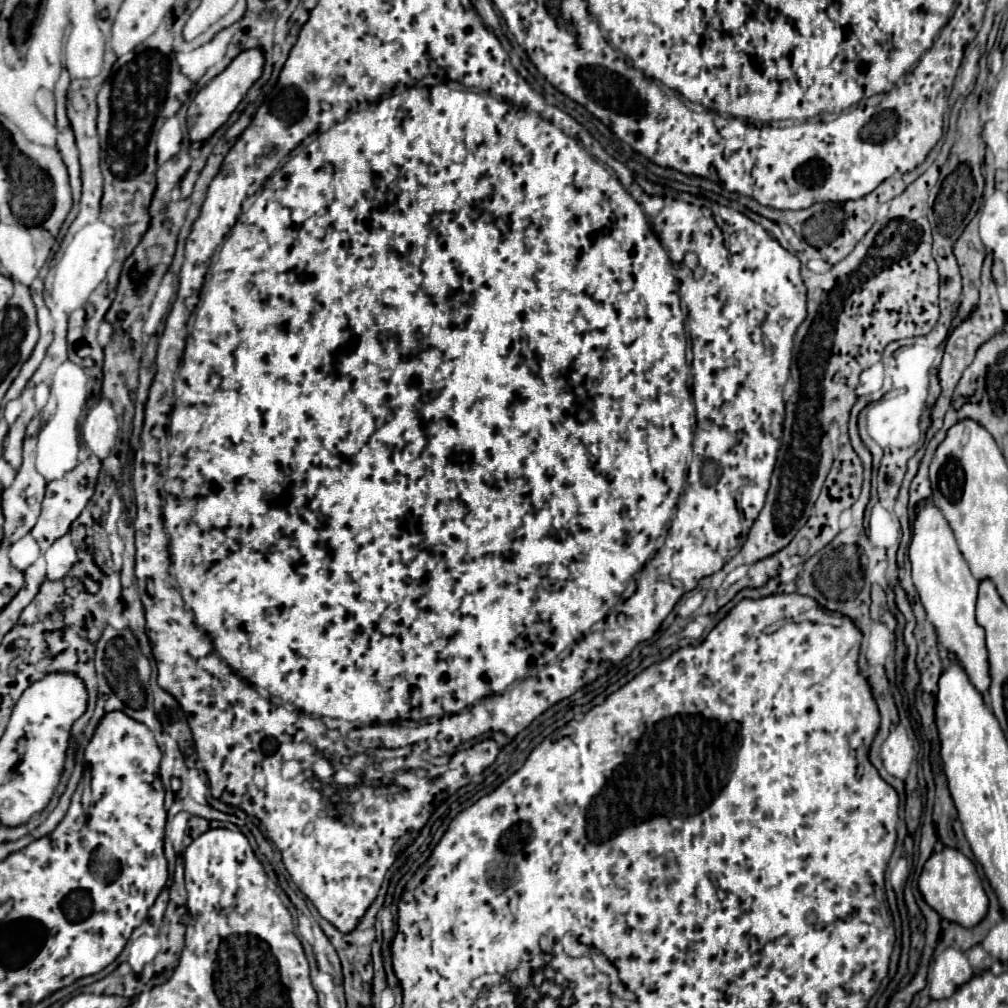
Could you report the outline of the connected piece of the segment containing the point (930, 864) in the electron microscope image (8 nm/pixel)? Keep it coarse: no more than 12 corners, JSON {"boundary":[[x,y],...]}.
{"boundary":[[934,852],[918,878],[930,908],[964,928],[986,916],[976,866]]}

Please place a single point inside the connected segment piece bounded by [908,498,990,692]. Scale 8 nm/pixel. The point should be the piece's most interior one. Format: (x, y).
(948, 590)

